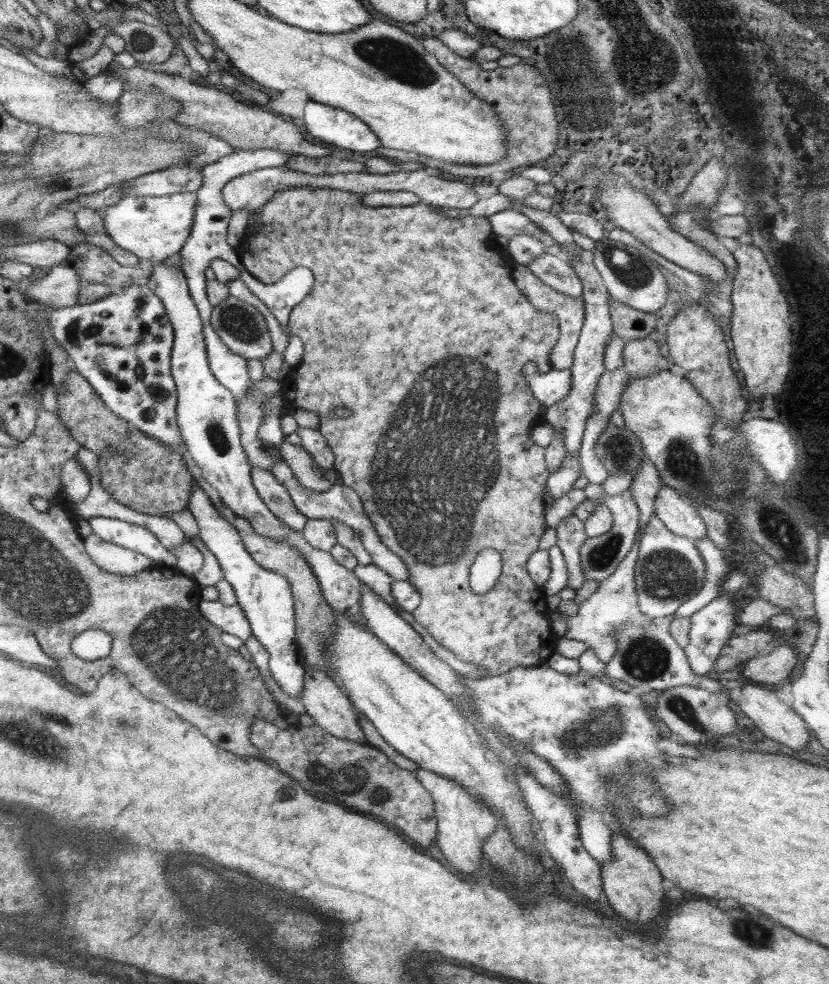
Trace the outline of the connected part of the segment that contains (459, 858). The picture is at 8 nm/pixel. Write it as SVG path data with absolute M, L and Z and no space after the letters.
M419 768L415 771L418 780L431 792L434 799L435 816L437 818L437 846L452 868L458 872L480 871L484 839L493 834L500 825L500 816L490 811L485 802L472 796L454 779L444 778L435 772Z

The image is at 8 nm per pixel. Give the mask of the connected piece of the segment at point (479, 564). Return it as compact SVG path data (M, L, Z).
M491 548L481 550L469 570L469 585L472 592L488 592L498 579L500 557Z

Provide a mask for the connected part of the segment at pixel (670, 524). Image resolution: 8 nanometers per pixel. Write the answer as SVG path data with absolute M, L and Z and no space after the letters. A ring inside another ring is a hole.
M660 487L654 499L654 508L655 515L666 528L678 536L688 537L692 542L707 537L707 526L692 506L688 495L671 487Z

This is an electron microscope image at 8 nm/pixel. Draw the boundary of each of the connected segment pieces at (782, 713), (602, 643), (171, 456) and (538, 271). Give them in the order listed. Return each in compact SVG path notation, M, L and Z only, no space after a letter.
M756 683L743 685L738 690L742 691L742 697L738 700L737 705L748 718L752 719L752 722L763 732L764 736L772 738L792 750L802 750L810 742L810 730L807 728L807 724L792 708L776 697L774 690Z
M631 550L624 560L616 567L616 570L606 579L599 583L599 587L587 598L578 604L578 613L575 616L567 616L558 610L551 611L549 618L552 621L562 619L568 623L568 630L561 638L563 641L582 641L592 649L602 662L610 662L617 651L617 640L614 633L623 624L635 624L647 626L649 617L640 610L636 583L635 566L639 551Z
M129 427L129 437L136 445L135 454L119 454L117 450L107 450L107 454L99 456L98 475L105 491L115 501L142 514L165 517L168 512L186 510L191 492L200 486L188 472L182 454L177 454L171 446L161 444L157 438L135 427Z
M543 252L538 258L527 264L527 267L534 276L537 276L544 284L551 286L554 290L572 298L583 296L580 277L567 261Z

